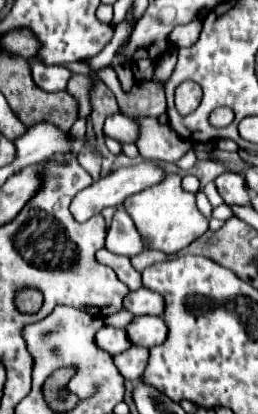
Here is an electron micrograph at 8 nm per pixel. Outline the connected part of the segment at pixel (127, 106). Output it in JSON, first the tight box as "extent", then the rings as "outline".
{"extent":[114,81,166,119],"outline":[[[154,81],[136,83],[130,93],[124,93],[120,87],[116,87],[114,95],[118,99],[120,111],[130,119],[158,117],[160,113],[166,113],[164,89]]]}

